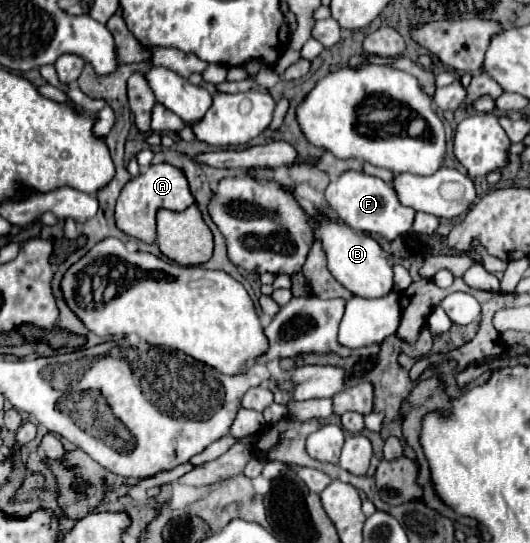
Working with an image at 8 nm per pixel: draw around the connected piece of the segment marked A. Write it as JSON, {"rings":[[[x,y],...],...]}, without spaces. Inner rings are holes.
{"rings":[[[163,162],[163,164],[151,164],[143,174],[131,178],[123,190],[121,196],[117,200],[117,210],[115,210],[115,220],[119,224],[119,228],[133,236],[139,238],[147,244],[155,242],[155,212],[159,208],[167,208],[167,210],[175,210],[181,212],[187,206],[191,206],[195,202],[193,194],[189,192],[189,182],[183,174],[183,170]]]}

